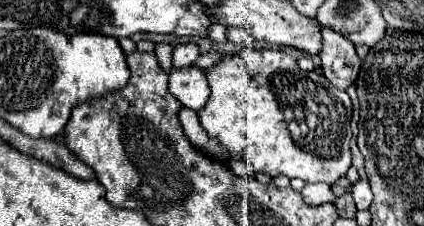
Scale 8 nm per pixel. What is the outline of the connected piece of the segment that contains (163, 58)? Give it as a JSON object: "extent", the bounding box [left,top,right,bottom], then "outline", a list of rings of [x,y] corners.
{"extent":[154,43,172,73],"outline":[[[156,43],[154,53],[156,53],[158,63],[162,65],[162,69],[166,69],[170,73],[170,67],[172,67],[172,45],[168,45],[168,43]]]}

